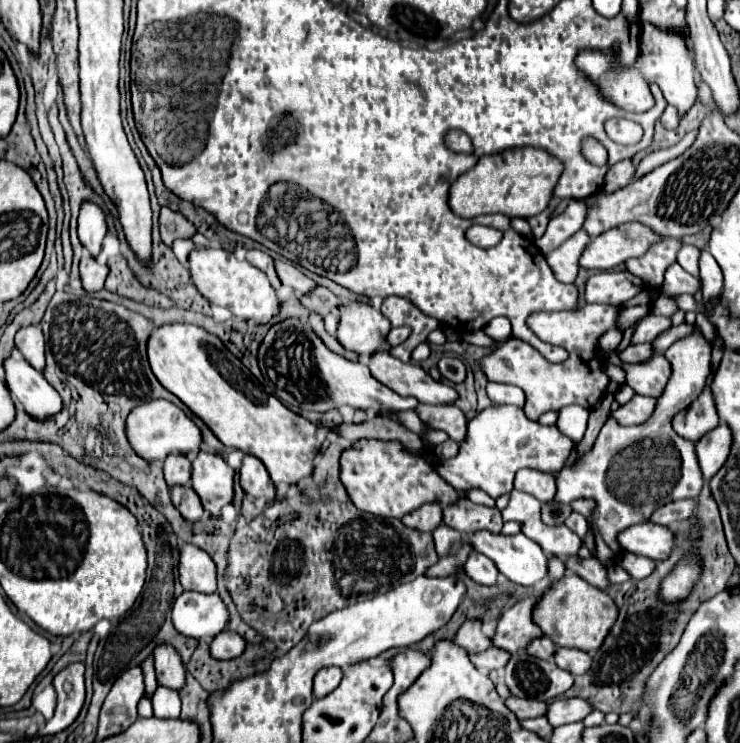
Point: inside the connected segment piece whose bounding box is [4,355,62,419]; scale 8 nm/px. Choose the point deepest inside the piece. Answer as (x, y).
(28, 386)

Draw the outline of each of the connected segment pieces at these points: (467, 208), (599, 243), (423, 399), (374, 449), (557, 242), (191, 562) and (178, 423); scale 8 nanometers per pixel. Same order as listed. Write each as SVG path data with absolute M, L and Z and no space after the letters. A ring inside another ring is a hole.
M520 147L504 149L500 153L480 157L480 161L460 175L450 191L450 207L460 217L476 217L486 213L502 213L508 217L532 217L542 213L554 197L554 187L564 171L558 157L552 157L546 149Z
M622 223L592 239L592 243L582 253L580 265L588 269L608 271L624 265L632 257L644 255L650 249L650 245L662 239L664 237L660 237L646 225Z
M388 351L372 353L366 365L372 377L376 377L380 383L394 389L398 395L416 397L420 403L448 405L454 403L458 397L458 393L452 387L434 381L420 365L404 363L392 357Z
M360 439L340 455L340 481L348 491L350 501L366 513L384 519L402 519L404 515L420 509L426 503L440 503L442 507L454 505L460 493L438 477L436 469L424 455L410 453L400 441ZM398 445L398 465L384 465L394 455Z
M570 199L568 201L568 207L548 223L548 229L546 229L544 237L536 241L538 249L542 253L550 253L552 249L560 247L568 237L572 237L576 231L582 229L586 211L588 209L586 209L586 203L584 201Z
M196 545L180 547L180 583L186 591L214 593L216 591L216 565L208 553Z
M164 399L148 401L132 409L126 421L126 435L128 435L130 445L136 449L136 453L144 457L146 461L164 461L168 453L188 455L190 451L196 451L202 443L202 435L196 423L190 417L186 417L186 413L180 407Z

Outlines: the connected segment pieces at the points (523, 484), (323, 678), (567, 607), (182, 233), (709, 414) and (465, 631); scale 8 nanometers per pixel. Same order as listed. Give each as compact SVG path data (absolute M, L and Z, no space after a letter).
M520 469L514 479L514 489L534 495L538 501L546 503L556 495L556 479L550 473L540 473L536 469Z
M324 667L324 669L320 669L316 673L316 677L314 677L314 695L324 697L330 691L334 691L340 685L342 675L344 675L344 671L340 667Z
M568 571L564 579L560 579L548 589L548 593L544 593L534 609L534 621L548 637L554 639L558 647L572 647L590 653L600 649L600 645L604 643L608 629L612 629L612 625L616 623L616 613L616 603L612 603L612 597L606 591L592 587L576 573Z
M162 207L160 211L160 235L166 245L172 245L174 239L190 239L196 233L196 227L180 213L170 207Z
M710 387L704 389L704 393L684 411L680 411L672 425L674 425L674 431L678 435L682 435L684 439L690 439L690 441L698 441L702 435L706 435L708 431L716 429L716 423L718 421L718 413L716 413L716 405L712 401L712 393L710 393Z
M466 619L458 633L456 633L456 643L462 645L470 655L472 653L478 653L478 651L484 651L490 647L490 637L482 633L482 621L480 619Z

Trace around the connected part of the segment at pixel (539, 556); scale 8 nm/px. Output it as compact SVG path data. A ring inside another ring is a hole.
M478 531L478 533L468 535L466 541L472 543L476 551L480 551L486 557L490 557L492 561L496 561L496 567L500 569L500 573L506 575L512 583L532 587L532 585L540 583L548 573L548 565L546 565L548 559L546 559L542 547L522 533L512 535L512 537L504 537L504 535L494 535L494 533L488 533L488 531Z

